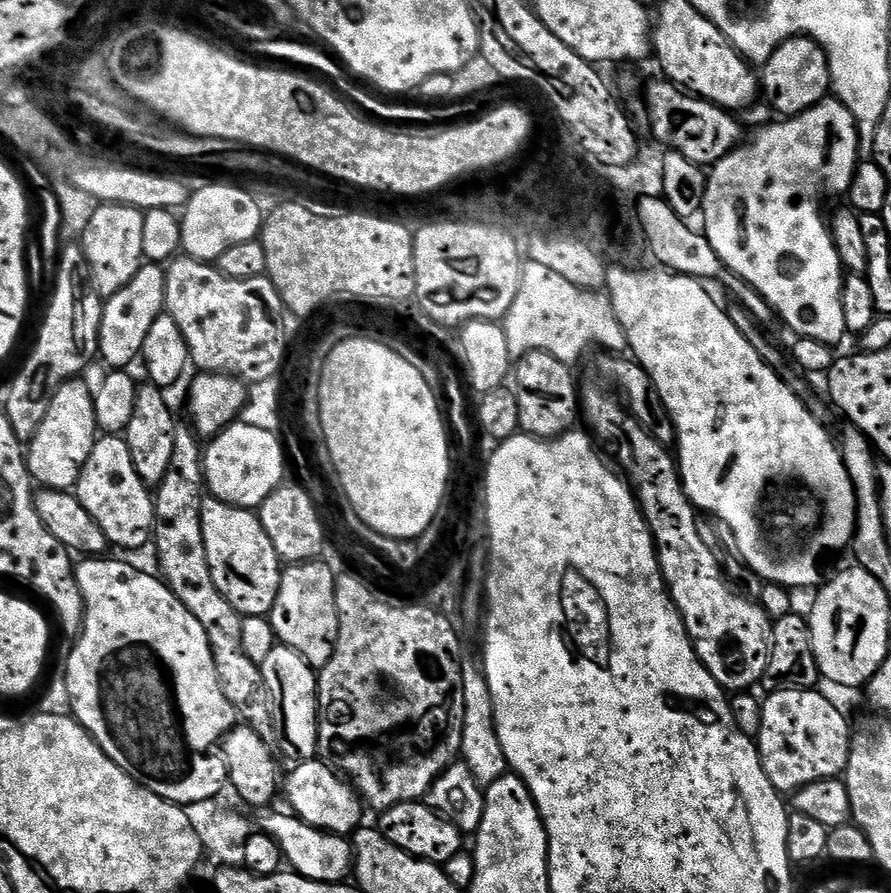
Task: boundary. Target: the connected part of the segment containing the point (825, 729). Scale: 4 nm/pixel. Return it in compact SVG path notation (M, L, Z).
M781 688L779 690L769 691L768 697L762 700L762 730L758 737L758 747L760 749L760 761L766 770L766 778L770 778L770 782L777 788L781 794L791 794L797 792L802 786L806 786L810 782L818 782L819 780L835 780L843 773L844 767L848 765L848 755L850 754L850 746L852 745L853 729L848 728L848 720L820 693L820 690L810 688Z

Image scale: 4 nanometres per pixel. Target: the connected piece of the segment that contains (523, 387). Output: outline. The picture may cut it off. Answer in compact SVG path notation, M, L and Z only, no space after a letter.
M544 351L526 353L515 361L510 380L517 398L519 431L523 435L552 440L577 427L582 412L582 396L578 388L576 392L576 380L572 377L572 371L569 365Z

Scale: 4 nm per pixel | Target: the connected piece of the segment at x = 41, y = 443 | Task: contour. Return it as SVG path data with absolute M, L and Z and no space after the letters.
M66 380L60 385L49 402L41 426L27 445L28 473L41 489L53 488L59 492L75 489L84 463L90 458L90 450L96 445L98 429L94 418L93 389L87 388L82 380Z

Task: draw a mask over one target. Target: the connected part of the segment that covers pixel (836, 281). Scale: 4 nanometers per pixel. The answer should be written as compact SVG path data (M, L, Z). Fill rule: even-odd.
M825 98L810 106L810 110L777 119L752 133L752 137L748 136L707 173L702 231L725 269L761 295L793 334L839 346L844 336L849 335L842 306L846 269L840 263L826 212L824 214L820 203L824 196L843 197L852 184L862 156L856 120L842 101Z

